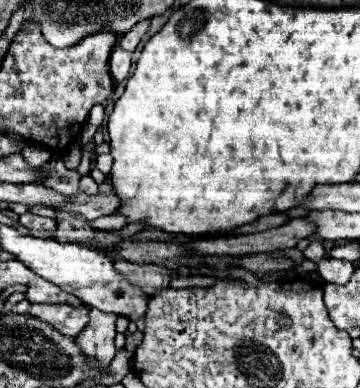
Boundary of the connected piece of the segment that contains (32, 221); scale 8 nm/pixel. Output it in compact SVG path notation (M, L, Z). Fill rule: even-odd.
M32 212L22 214L18 222L20 222L24 228L28 228L28 230L48 230L48 232L54 232L56 226L58 226L56 220L52 220L52 218L42 218L42 216L36 216L36 214L32 214Z

